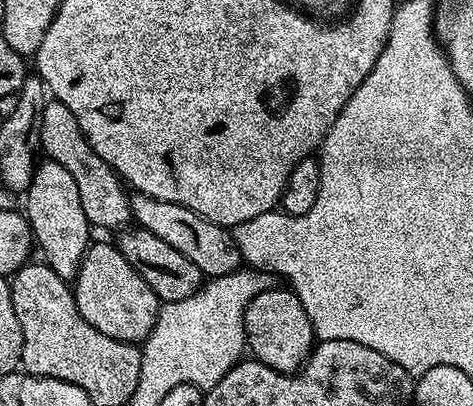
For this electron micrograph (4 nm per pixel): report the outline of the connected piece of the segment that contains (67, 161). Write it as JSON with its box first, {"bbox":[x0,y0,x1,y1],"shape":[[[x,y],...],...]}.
{"bbox":[40,100,132,231],"shape":[[[48,100],[41,112],[40,147],[48,159],[61,168],[66,168],[69,176],[77,183],[77,192],[81,196],[81,208],[85,208],[85,216],[90,220],[92,227],[104,226],[107,230],[118,231],[132,221],[131,200],[124,183],[118,174],[111,169],[89,144],[85,132],[81,132],[81,124],[77,124],[73,112],[65,108],[65,104]]]}

